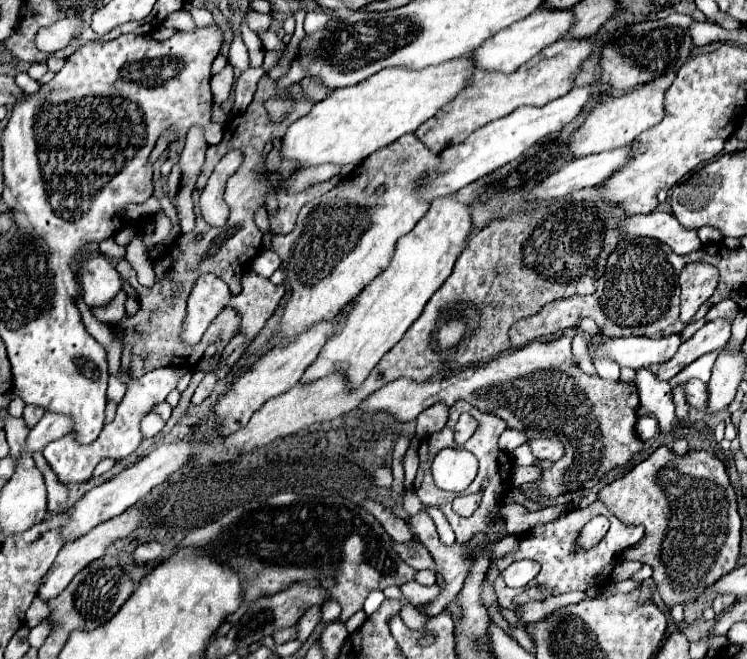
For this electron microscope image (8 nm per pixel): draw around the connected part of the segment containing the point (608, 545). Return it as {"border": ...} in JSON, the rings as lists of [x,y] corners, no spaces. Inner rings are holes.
{"border":[[[594,502],[590,504],[588,508],[576,508],[576,510],[570,510],[566,512],[566,516],[554,520],[554,522],[548,522],[548,524],[536,524],[528,536],[522,536],[520,540],[520,546],[516,552],[510,552],[502,558],[496,560],[496,566],[498,566],[498,572],[502,572],[504,568],[508,568],[512,562],[516,560],[522,560],[522,558],[528,558],[528,560],[536,560],[542,570],[538,572],[538,576],[530,582],[530,586],[544,586],[548,588],[550,594],[558,596],[558,594],[564,594],[564,592],[572,592],[572,590],[580,590],[582,584],[586,580],[594,580],[596,576],[600,576],[604,570],[612,568],[614,562],[618,560],[620,552],[638,544],[644,536],[644,530],[640,526],[622,526],[622,522],[618,522],[618,518],[614,518],[610,514],[610,510],[606,510],[606,506],[602,506],[602,502]],[[594,516],[606,516],[610,520],[610,530],[608,534],[602,538],[600,544],[596,544],[592,550],[586,550],[586,552],[578,552],[578,554],[572,554],[574,550],[574,542],[582,530],[584,524],[588,524]]]}

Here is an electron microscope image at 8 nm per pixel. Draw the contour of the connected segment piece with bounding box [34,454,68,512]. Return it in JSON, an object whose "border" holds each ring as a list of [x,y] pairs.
{"border":[[[36,454],[34,460],[36,460],[36,466],[44,474],[44,480],[46,480],[46,488],[48,488],[48,510],[50,512],[56,512],[68,500],[68,488],[58,482],[54,470],[50,470],[50,466],[44,460],[42,454]]]}

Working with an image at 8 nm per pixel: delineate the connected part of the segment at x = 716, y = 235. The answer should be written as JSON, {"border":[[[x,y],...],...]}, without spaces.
{"border":[[[703,226],[700,229],[698,229],[697,232],[703,245],[716,243],[716,242],[722,242],[723,240],[723,237],[720,231],[710,226]]]}

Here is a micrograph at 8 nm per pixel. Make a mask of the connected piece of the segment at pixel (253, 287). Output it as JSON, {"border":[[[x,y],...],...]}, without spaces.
{"border":[[[254,270],[244,274],[242,292],[230,298],[228,306],[240,314],[242,320],[238,326],[238,334],[244,334],[246,342],[252,342],[254,336],[262,330],[266,320],[274,314],[282,296],[284,286],[274,286]]]}

